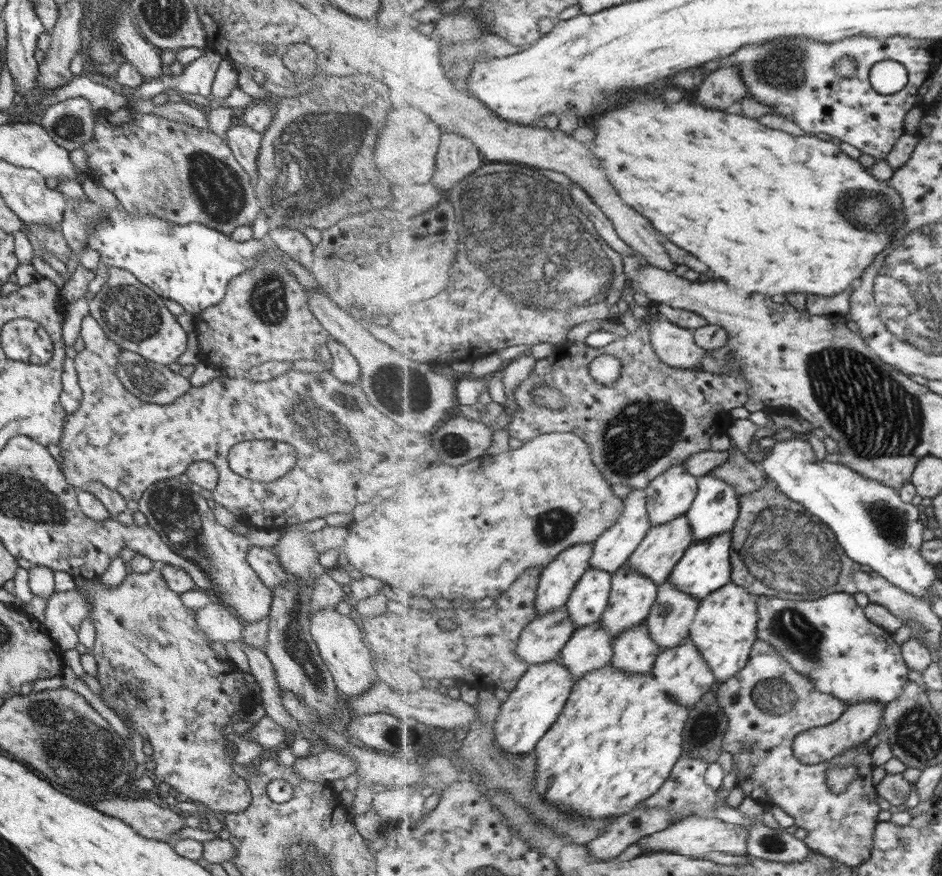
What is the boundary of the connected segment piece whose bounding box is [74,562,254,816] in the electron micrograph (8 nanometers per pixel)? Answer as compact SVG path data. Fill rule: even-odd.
M155 562L154 567L147 572L141 574L128 572L122 582L113 588L106 587L101 580L91 581L91 578L80 578L83 587L78 588L78 579L75 581L76 586L74 589L77 589L77 591L87 599L87 603L91 605L91 612L89 612L88 617L91 621L91 626L95 629L95 641L90 651L97 664L97 676L95 678L101 687L100 700L118 716L120 714L128 716L128 722L132 722L132 728L134 728L135 732L139 734L143 741L149 743L149 746L151 746L151 755L148 759L155 762L155 767L151 772L155 774L161 782L169 784L172 793L179 792L179 794L186 796L189 801L201 802L201 804L209 808L210 812L218 816L227 812L236 813L243 811L250 805L252 796L246 781L235 775L231 769L233 759L230 757L229 752L225 750L230 740L226 736L223 736L221 730L223 730L225 726L236 722L234 716L236 716L235 714L237 714L237 712L245 712L249 708L253 708L254 702L252 702L247 695L247 689L245 688L245 682L243 681L240 670L227 659L221 660L221 658L217 658L215 652L211 650L209 644L207 644L208 637L199 630L199 626L197 626L197 622L195 622L195 611L185 608L185 606L181 604L179 595L169 590L169 587L165 584L164 578L160 573L160 568L163 565L164 563Z

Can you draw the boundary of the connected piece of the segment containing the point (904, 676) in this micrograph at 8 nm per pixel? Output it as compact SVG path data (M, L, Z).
M833 593L817 600L783 600L774 596L759 596L760 622L758 640L769 642L791 664L797 673L811 678L817 690L844 700L849 706L861 701L885 703L896 701L909 683L909 668L904 662L903 646L899 646L893 633L877 626L868 618L864 608L857 606L851 593Z

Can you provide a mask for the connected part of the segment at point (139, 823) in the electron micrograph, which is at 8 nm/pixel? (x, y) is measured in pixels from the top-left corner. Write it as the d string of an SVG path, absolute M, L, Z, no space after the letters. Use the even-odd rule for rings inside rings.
M123 797L98 798L89 802L95 810L118 818L143 838L172 842L172 834L186 824L178 810L161 806L148 799L125 799Z

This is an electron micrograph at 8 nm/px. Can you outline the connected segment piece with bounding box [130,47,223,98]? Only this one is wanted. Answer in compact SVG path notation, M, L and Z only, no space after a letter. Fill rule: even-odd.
M205 47L204 53L185 65L180 75L160 74L151 82L143 81L139 86L131 89L130 94L134 98L151 98L154 94L159 94L162 91L172 92L175 90L206 98L209 96L215 71L222 60L220 54Z

